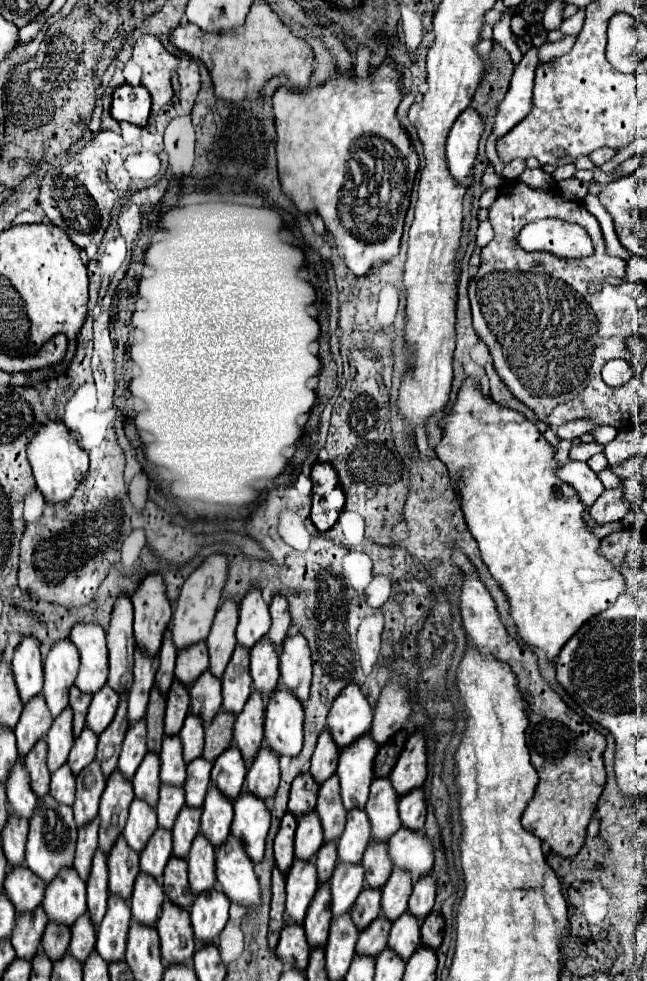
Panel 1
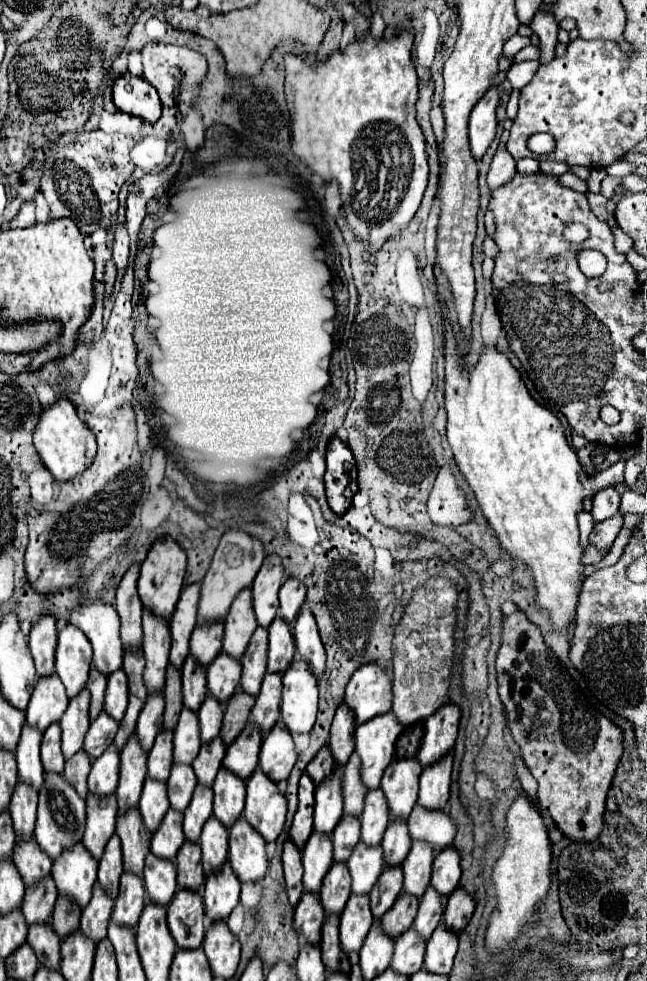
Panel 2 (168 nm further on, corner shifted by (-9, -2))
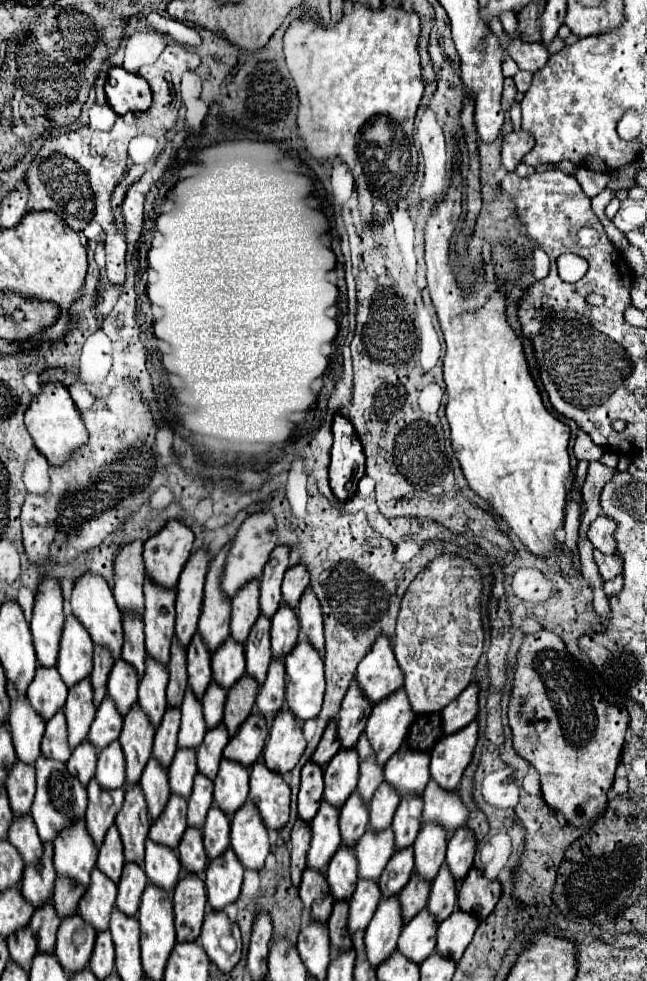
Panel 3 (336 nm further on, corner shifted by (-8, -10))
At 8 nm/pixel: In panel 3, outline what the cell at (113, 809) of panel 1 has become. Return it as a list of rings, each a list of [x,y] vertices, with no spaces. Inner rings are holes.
[[[138,703],[132,705],[128,715],[124,717],[124,729],[120,733],[120,745],[126,755],[126,781],[138,783],[140,775],[152,755],[152,739],[156,729]]]

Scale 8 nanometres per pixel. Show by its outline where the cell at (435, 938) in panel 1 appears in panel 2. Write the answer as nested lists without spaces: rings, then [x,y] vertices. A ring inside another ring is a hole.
[[[457,889],[449,895],[447,899],[447,907],[445,907],[445,915],[443,915],[443,923],[449,931],[459,933],[465,929],[465,925],[469,923],[471,915],[475,911],[475,901],[471,899],[471,895],[467,895],[463,889]]]

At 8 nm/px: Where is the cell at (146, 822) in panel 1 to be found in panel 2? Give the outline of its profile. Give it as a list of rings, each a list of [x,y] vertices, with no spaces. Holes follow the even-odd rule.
[[[147,779],[143,785],[141,801],[139,801],[139,813],[143,817],[145,827],[155,833],[159,823],[163,821],[163,815],[169,809],[169,799],[167,799],[167,787],[165,783]]]

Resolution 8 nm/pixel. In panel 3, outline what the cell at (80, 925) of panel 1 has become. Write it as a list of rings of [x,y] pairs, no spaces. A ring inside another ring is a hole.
[[[94,869],[90,885],[78,903],[78,913],[96,929],[104,931],[110,923],[110,913],[116,901],[116,883]]]

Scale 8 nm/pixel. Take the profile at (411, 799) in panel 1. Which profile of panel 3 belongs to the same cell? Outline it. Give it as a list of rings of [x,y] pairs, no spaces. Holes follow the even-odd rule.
[[[474,719],[464,729],[442,737],[432,749],[430,773],[440,787],[452,791],[458,787],[464,769],[472,761],[472,753],[478,741],[478,721]]]

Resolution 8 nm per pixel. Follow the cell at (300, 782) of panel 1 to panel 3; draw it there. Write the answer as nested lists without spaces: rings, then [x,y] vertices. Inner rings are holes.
[[[332,719],[328,725],[326,725],[326,731],[318,743],[318,749],[316,753],[312,755],[312,761],[318,763],[318,765],[326,765],[338,751],[340,751],[340,743],[338,743],[338,729],[336,729],[336,721]]]

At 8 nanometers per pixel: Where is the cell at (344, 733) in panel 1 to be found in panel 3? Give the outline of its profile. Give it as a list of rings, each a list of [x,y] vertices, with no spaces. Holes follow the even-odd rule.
[[[380,635],[374,641],[374,647],[358,665],[356,679],[372,703],[382,701],[402,687],[404,675],[396,663],[390,639],[386,635]]]

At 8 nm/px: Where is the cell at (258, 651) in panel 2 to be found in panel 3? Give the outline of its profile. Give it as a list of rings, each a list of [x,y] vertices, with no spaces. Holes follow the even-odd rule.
[[[264,615],[258,617],[254,623],[248,639],[246,639],[246,673],[256,677],[256,681],[262,685],[266,679],[268,665],[272,661],[272,651],[270,651],[270,619]]]

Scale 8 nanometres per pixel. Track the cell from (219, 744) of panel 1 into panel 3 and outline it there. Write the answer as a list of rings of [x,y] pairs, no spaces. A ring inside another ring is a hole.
[[[242,675],[242,679],[238,679],[234,687],[230,687],[224,709],[224,725],[228,727],[230,735],[234,735],[250,715],[256,695],[258,695],[258,681],[250,679],[250,675]]]

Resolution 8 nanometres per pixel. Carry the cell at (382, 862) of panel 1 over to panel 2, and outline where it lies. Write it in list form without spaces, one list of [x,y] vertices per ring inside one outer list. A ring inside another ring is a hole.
[[[391,821],[385,835],[383,835],[381,847],[383,847],[385,867],[399,867],[411,849],[407,823],[405,821]]]

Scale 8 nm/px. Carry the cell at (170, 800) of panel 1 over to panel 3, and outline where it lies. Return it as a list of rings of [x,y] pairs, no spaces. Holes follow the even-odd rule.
[[[178,749],[174,759],[172,759],[172,763],[170,763],[170,767],[168,767],[168,777],[170,777],[172,793],[178,793],[182,797],[190,797],[192,781],[194,781],[196,773],[198,773],[196,751]]]

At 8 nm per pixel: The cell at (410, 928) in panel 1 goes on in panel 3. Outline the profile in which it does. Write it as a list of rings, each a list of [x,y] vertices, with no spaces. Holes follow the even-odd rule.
[[[444,863],[438,871],[438,877],[432,883],[428,909],[436,915],[436,921],[440,923],[446,917],[450,917],[450,913],[456,909],[456,901],[458,901],[458,881],[450,875],[450,869]]]

